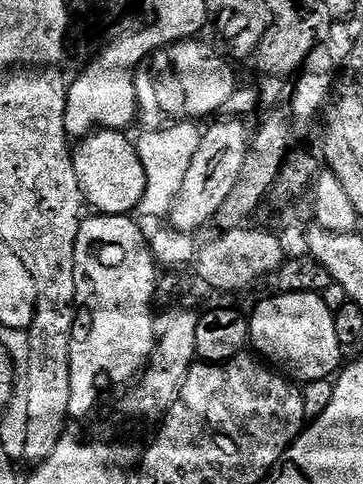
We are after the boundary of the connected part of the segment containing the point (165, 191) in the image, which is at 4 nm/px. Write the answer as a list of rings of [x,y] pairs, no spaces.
[[[175,123],[165,129],[143,132],[143,137],[137,138],[140,163],[144,163],[146,176],[144,199],[140,199],[137,207],[139,214],[162,218],[169,214],[176,195],[180,195],[180,183],[184,183],[184,175],[192,163],[192,155],[196,155],[196,147],[200,147],[203,130],[196,126],[194,123]]]

